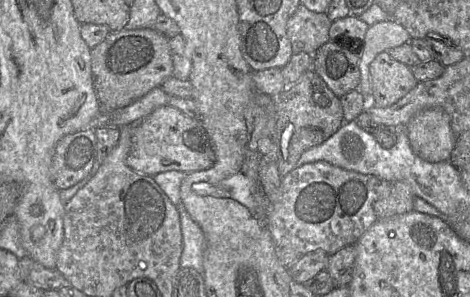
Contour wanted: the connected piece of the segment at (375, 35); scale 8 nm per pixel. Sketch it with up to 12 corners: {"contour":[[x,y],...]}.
{"contour":[[399,23],[369,26],[360,50],[358,91],[371,96],[369,66],[375,57],[411,39]]}

